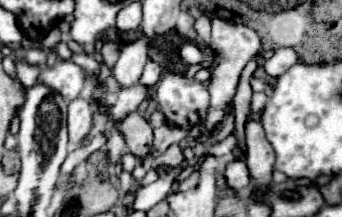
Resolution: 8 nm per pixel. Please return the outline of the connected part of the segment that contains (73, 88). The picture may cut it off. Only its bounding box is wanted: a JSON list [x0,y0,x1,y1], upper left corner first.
[37,61,85,101]

